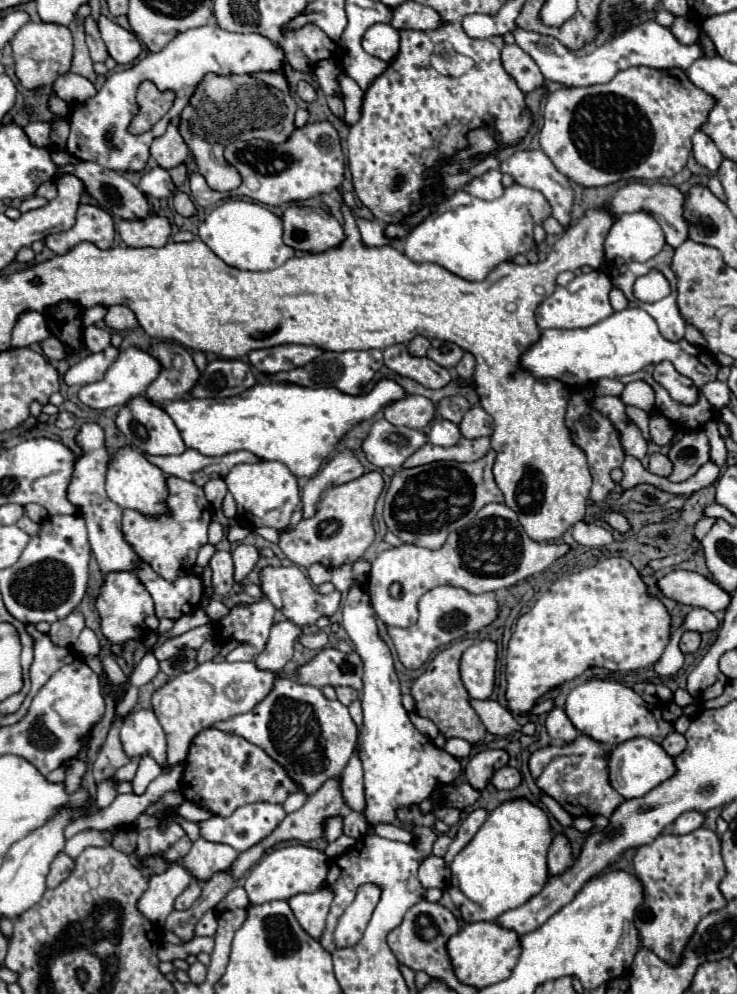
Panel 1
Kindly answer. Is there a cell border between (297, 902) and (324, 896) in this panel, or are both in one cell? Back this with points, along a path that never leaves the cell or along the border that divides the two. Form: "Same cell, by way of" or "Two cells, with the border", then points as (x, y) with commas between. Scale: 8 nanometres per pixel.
Same cell, by way of (310, 899)

